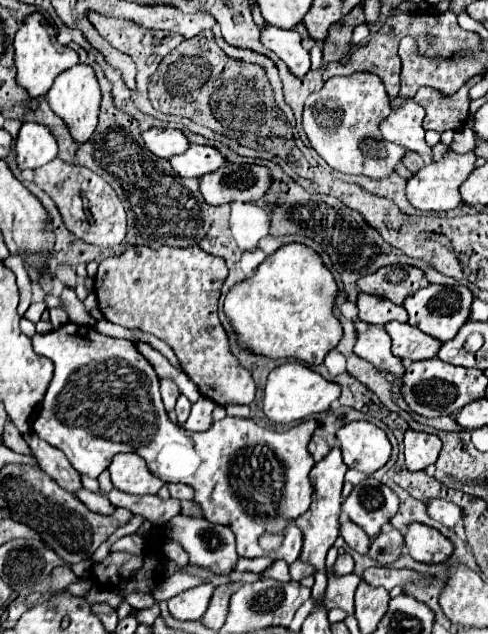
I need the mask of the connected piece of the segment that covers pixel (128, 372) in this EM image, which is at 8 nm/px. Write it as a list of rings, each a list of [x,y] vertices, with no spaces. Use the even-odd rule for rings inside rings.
[[[66,323],[56,331],[44,335],[36,333],[32,337],[32,345],[38,355],[54,363],[54,377],[32,429],[40,439],[60,449],[80,475],[96,479],[104,469],[108,469],[116,453],[138,453],[144,457],[150,473],[160,477],[164,483],[184,483],[194,489],[192,501],[200,507],[202,517],[212,523],[226,525],[234,531],[240,557],[272,557],[284,559],[288,565],[300,557],[302,531],[294,519],[308,511],[314,491],[308,477],[310,469],[314,467],[314,459],[308,453],[308,441],[312,439],[316,421],[302,421],[290,431],[276,433],[256,425],[252,419],[224,417],[222,421],[214,421],[210,431],[190,433],[168,419],[160,397],[158,375],[154,373],[152,365],[136,351],[132,341],[104,337],[94,327]],[[266,531],[284,533],[282,545],[278,549],[266,551],[258,545],[260,535]]]

